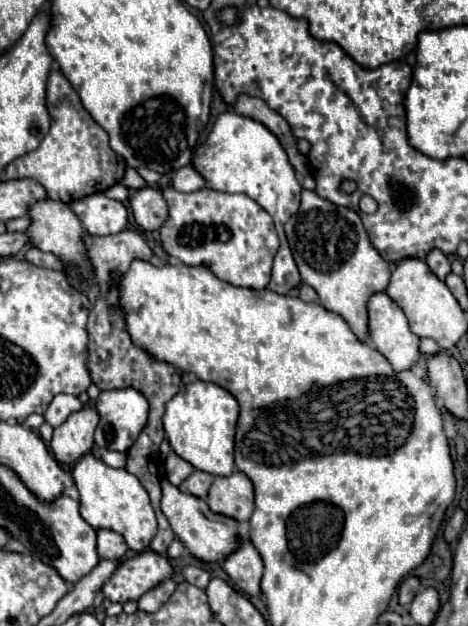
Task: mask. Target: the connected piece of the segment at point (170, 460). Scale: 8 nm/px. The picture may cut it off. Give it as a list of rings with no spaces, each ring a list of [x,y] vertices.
[[[169,452],[167,460],[165,460],[165,472],[167,472],[167,480],[175,486],[179,486],[195,468],[185,462],[183,458],[179,458],[175,452]]]

